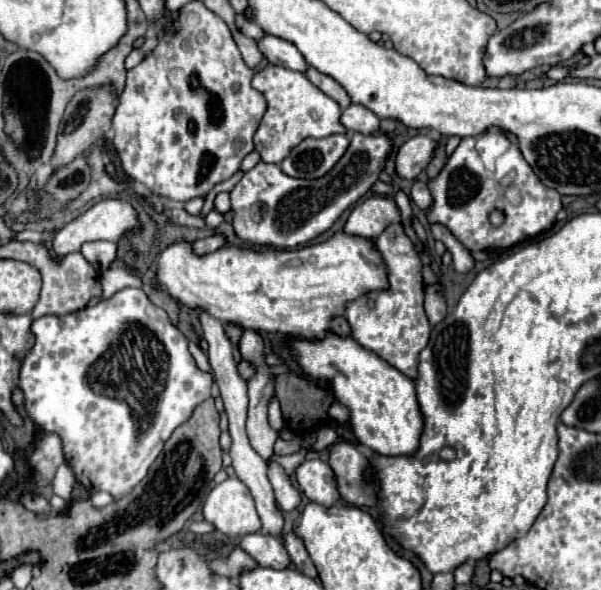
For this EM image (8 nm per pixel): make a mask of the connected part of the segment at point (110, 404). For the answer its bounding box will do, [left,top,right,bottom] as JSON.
[20,288,214,498]

